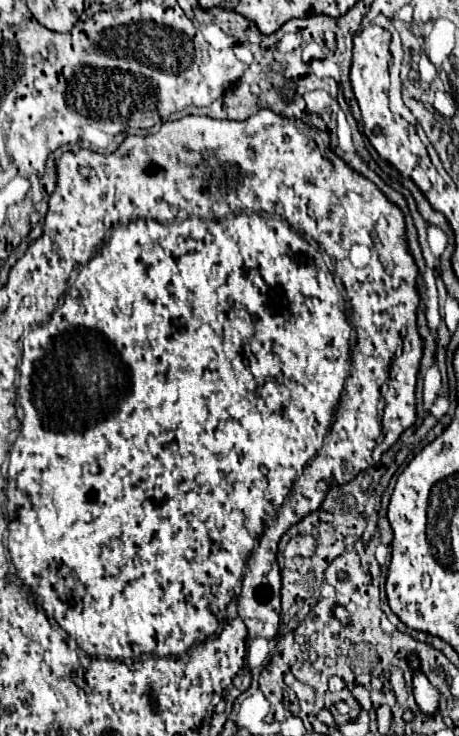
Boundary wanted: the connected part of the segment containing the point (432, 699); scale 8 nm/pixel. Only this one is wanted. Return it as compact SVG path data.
M417 675L417 679L413 679L413 693L415 693L415 701L419 705L419 711L427 717L435 717L435 713L439 711L439 691L425 679L425 675Z

